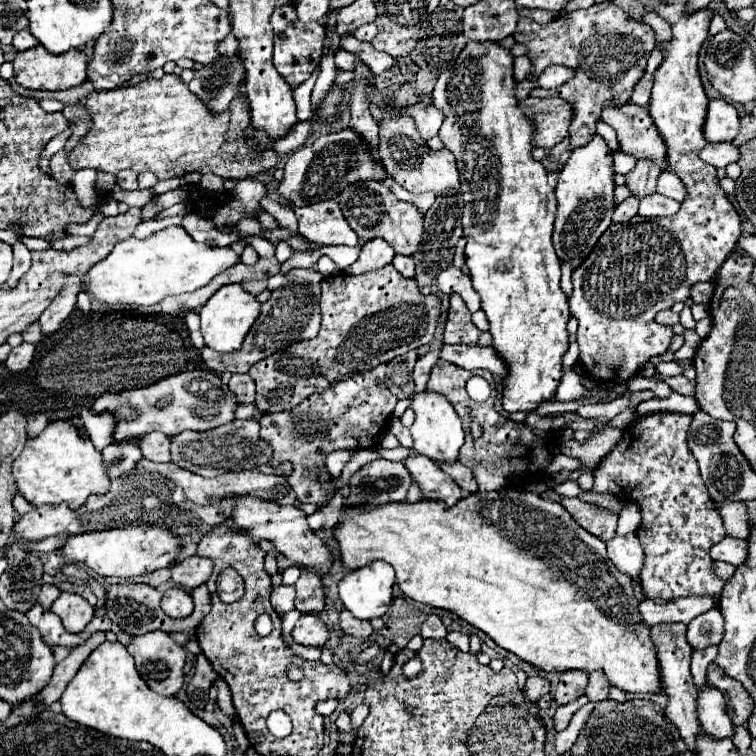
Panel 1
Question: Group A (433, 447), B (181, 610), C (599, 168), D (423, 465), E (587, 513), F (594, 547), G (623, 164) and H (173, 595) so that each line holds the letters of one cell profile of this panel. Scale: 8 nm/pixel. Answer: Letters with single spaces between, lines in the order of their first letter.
A
B H
C
D
E
F
G

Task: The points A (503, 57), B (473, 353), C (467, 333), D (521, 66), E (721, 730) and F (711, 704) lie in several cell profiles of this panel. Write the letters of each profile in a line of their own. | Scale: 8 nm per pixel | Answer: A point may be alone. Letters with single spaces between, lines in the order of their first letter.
A
B
C
D
E F

